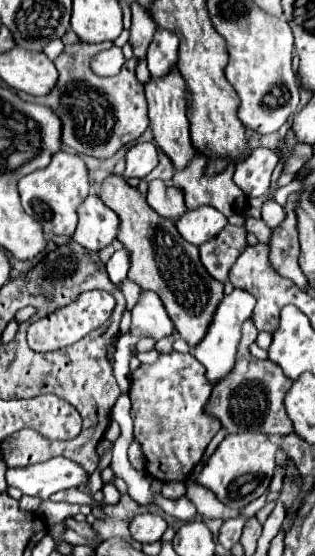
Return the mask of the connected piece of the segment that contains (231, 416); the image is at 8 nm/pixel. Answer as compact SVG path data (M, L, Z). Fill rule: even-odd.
M252 320L242 324L242 340L238 346L238 356L234 368L214 384L210 404L206 412L218 416L228 432L262 432L266 436L286 436L294 432L294 424L288 420L284 410L284 394L290 390L292 380L286 378L282 368L272 360L256 360L248 346L256 340L258 330Z

